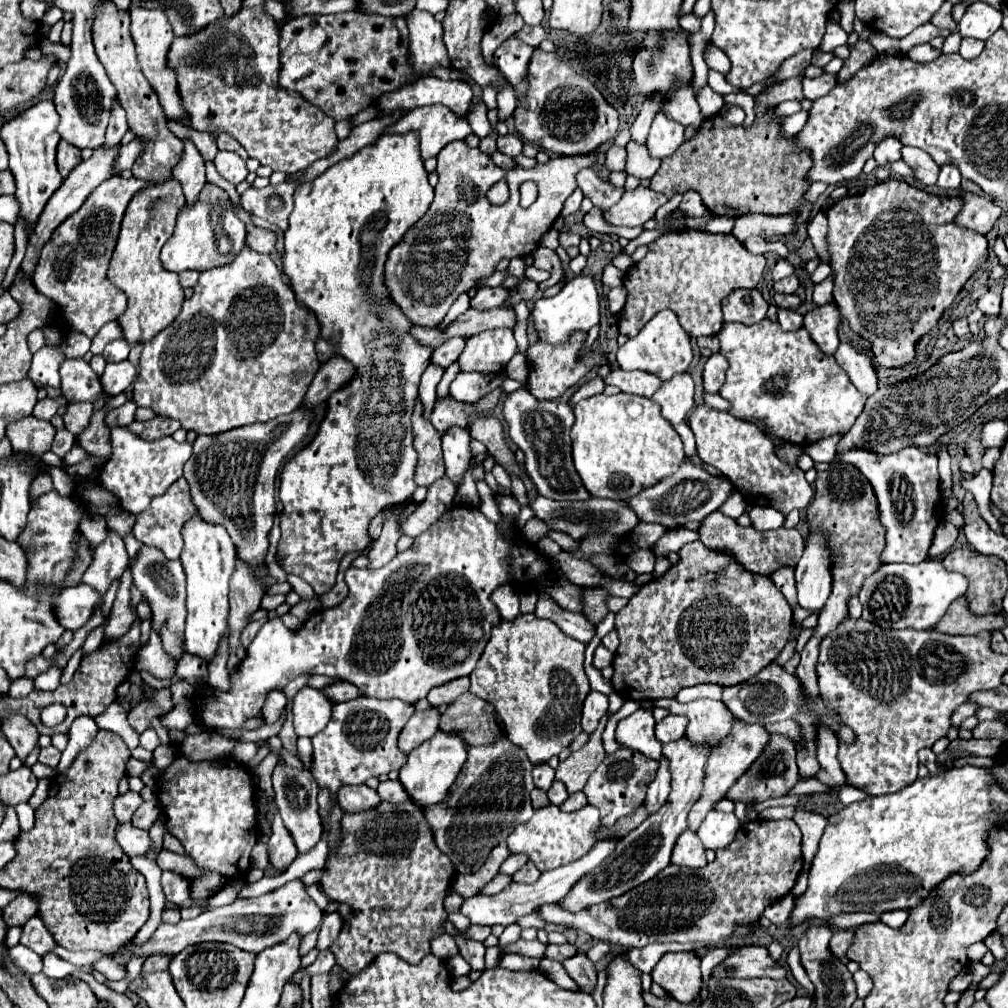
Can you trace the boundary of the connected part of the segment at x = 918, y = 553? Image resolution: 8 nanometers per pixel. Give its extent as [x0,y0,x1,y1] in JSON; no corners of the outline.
[835,446,943,564]

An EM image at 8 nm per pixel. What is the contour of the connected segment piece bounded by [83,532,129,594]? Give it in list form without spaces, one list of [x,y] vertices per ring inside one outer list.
[[[109,532],[105,542],[93,550],[93,562],[83,574],[83,582],[105,594],[109,584],[115,578],[121,578],[127,564],[129,564],[129,556],[123,540],[117,534]]]

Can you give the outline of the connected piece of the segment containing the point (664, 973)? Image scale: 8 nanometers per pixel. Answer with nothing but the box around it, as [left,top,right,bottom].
[651,952,701,1004]

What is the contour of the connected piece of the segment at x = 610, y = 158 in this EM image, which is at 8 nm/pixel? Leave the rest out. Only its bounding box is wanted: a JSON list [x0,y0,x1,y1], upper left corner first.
[605,146,625,172]

